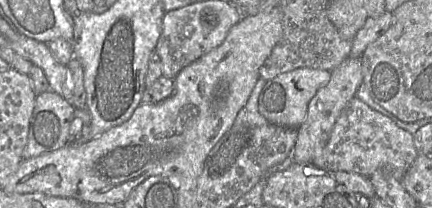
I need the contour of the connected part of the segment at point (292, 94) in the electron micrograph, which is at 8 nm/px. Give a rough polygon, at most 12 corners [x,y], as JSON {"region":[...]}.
{"region":[[297,68],[266,81],[259,113],[298,128],[331,71]]}

